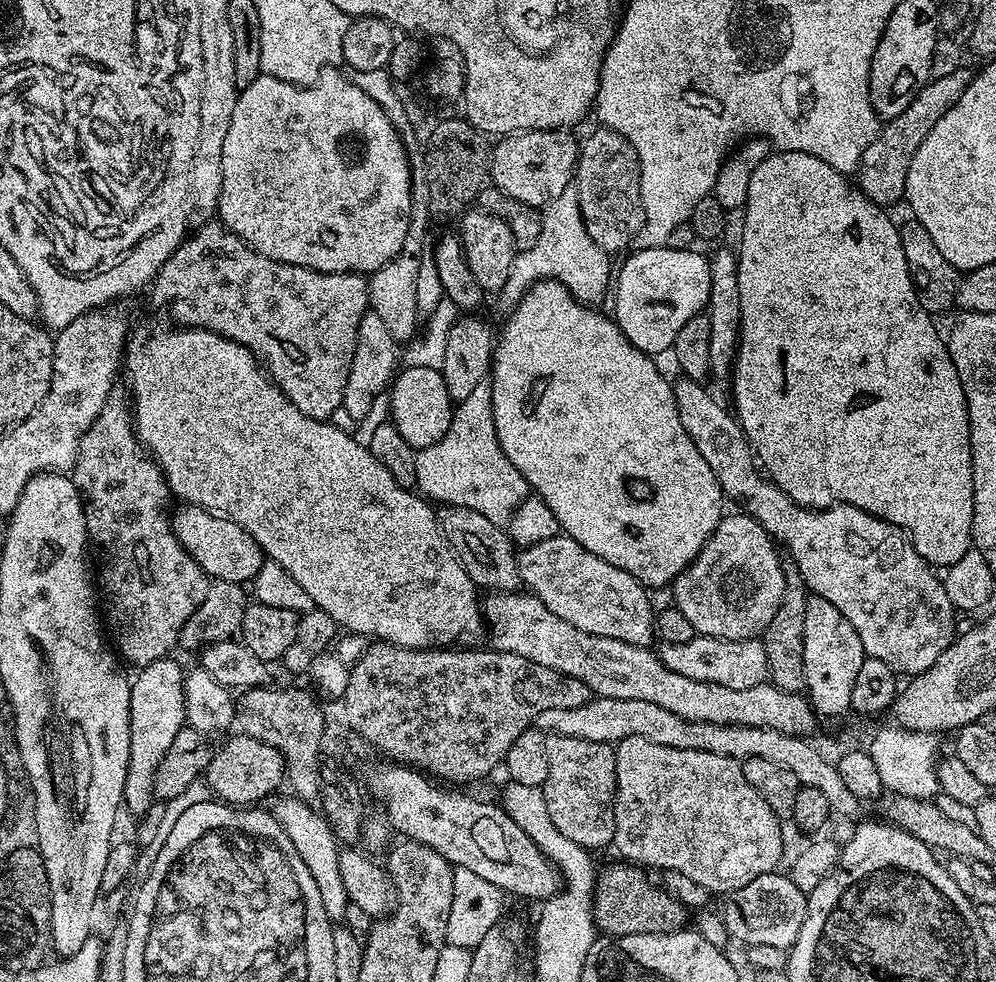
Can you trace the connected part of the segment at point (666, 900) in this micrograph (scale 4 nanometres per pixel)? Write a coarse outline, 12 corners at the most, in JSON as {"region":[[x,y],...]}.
{"region":[[631,862],[599,869],[605,937],[683,929],[689,909]]}

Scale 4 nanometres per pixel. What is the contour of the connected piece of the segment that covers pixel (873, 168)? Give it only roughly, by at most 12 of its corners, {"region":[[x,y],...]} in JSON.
{"region":[[962,66],[929,80],[881,127],[860,159],[858,187],[881,206],[905,199],[910,162],[962,98]]}

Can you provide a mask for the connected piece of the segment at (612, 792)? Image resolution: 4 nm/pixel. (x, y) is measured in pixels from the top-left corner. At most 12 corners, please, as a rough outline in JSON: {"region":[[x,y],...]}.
{"region":[[546,735],[550,819],[589,850],[616,829],[613,745]]}

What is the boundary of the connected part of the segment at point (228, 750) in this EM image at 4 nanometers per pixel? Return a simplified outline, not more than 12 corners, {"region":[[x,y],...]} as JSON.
{"region":[[238,732],[213,753],[207,787],[248,806],[285,781],[280,752]]}

